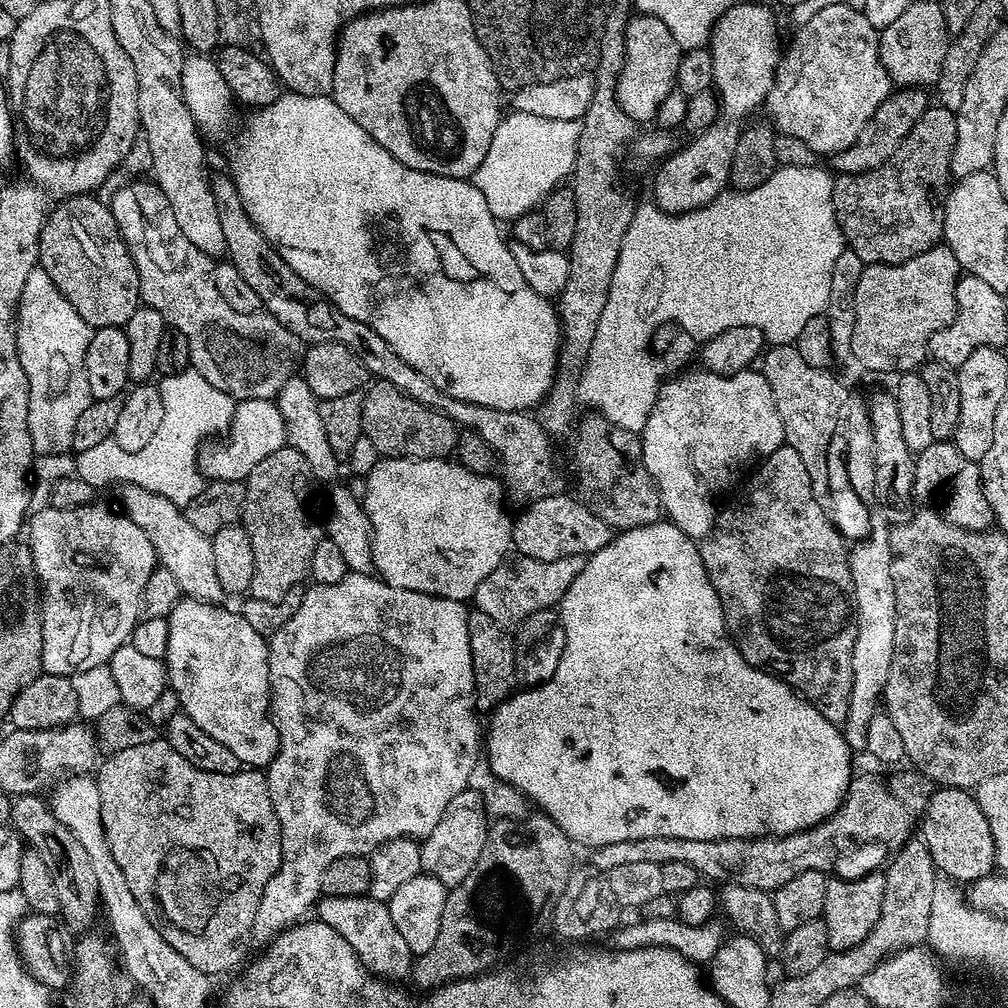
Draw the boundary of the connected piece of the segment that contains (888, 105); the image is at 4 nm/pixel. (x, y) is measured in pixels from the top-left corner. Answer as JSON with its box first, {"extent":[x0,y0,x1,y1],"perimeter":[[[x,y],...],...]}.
{"extent":[831,86,930,176],"perimeter":[[[912,86],[907,90],[900,90],[889,95],[887,100],[880,103],[878,110],[874,110],[870,122],[866,122],[866,126],[862,126],[862,134],[858,134],[855,142],[846,146],[846,150],[831,153],[831,171],[842,176],[862,174],[866,170],[874,170],[878,166],[882,166],[882,162],[888,161],[894,154],[894,150],[898,150],[898,146],[902,146],[902,142],[906,138],[906,134],[910,134],[914,122],[918,122],[918,118],[922,118],[924,111],[929,108],[930,100],[924,92],[927,91],[923,87]]]}

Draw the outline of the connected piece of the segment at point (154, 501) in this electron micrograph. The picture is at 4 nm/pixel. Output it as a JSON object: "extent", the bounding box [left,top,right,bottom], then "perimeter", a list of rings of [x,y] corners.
{"extent":[120,484,226,604],"perimeter":[[[120,484],[120,504],[125,516],[134,522],[134,526],[142,526],[146,538],[150,538],[150,546],[154,546],[159,567],[170,570],[178,581],[181,593],[189,600],[201,600],[207,604],[220,604],[226,593],[222,590],[222,582],[218,582],[218,573],[214,567],[214,546],[211,536],[202,534],[186,518],[181,505],[162,498],[162,494],[154,494],[150,490],[142,490],[142,486]]]}

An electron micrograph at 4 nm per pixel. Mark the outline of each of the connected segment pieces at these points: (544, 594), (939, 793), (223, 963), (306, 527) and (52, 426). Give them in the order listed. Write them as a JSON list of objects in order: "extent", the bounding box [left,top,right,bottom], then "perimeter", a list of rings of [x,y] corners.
[{"extent":[474,554,584,625],"perimeter":[[[519,554],[505,558],[496,567],[494,574],[488,575],[482,581],[482,586],[478,586],[474,597],[475,607],[482,614],[490,614],[490,618],[494,618],[499,624],[519,625],[527,620],[530,614],[555,609],[574,578],[582,574],[584,562],[583,556],[558,558],[554,562],[542,562]]]},{"extent":[918,787,996,886],"perimeter":[[[937,787],[928,800],[918,828],[924,831],[922,839],[941,877],[949,876],[952,879],[949,881],[968,886],[974,880],[993,875],[996,868],[994,834],[990,834],[990,825],[969,789]]]},{"extent":[94,738,282,978],"perimeter":[[[164,738],[142,746],[130,746],[130,750],[118,750],[105,760],[108,761],[104,765],[99,765],[100,773],[96,772],[94,776],[101,795],[102,826],[105,827],[114,862],[118,862],[118,870],[122,870],[131,893],[138,898],[138,906],[142,906],[146,918],[154,922],[162,938],[166,938],[166,942],[170,942],[170,946],[174,946],[174,950],[178,950],[190,966],[202,970],[209,978],[216,978],[219,972],[228,972],[231,968],[239,969],[245,963],[243,940],[251,937],[254,914],[258,914],[258,902],[262,902],[262,890],[266,890],[266,882],[270,882],[282,862],[282,834],[278,814],[274,814],[274,802],[270,802],[267,775],[260,770],[241,770],[234,774],[210,774],[210,770],[198,770],[198,766],[186,762],[186,758],[182,758],[182,754],[178,754],[178,750],[168,745]]]},{"extent":[242,446,322,602],"perimeter":[[[287,446],[274,450],[255,466],[244,481],[246,502],[242,526],[250,534],[254,546],[254,582],[251,599],[278,602],[286,598],[291,588],[299,588],[310,570],[310,560],[322,539],[322,528],[316,525],[308,509],[308,495],[312,492],[314,477],[306,458],[298,450]]]},{"extent":[16,266,93,456],"perimeter":[[[37,266],[26,278],[26,286],[22,286],[20,307],[16,310],[16,345],[30,390],[28,429],[33,453],[49,452],[56,456],[71,449],[74,425],[93,401],[84,365],[93,331],[82,314],[66,302],[58,286],[50,282],[50,274]]]}]

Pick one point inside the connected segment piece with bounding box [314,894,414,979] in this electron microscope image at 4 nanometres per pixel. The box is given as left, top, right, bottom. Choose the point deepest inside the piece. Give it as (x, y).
(366, 923)

